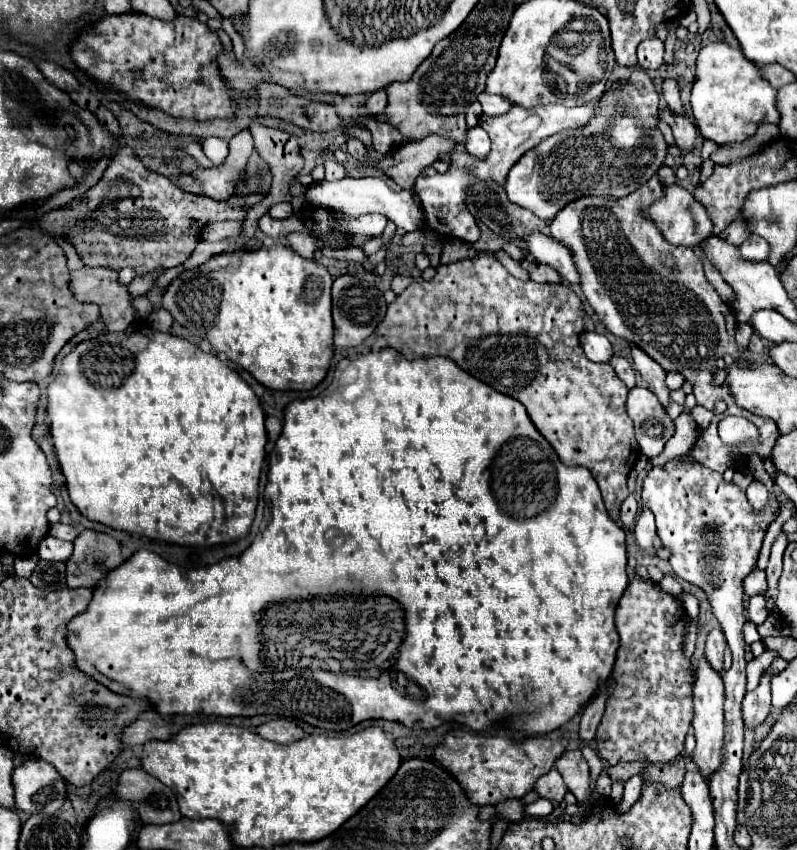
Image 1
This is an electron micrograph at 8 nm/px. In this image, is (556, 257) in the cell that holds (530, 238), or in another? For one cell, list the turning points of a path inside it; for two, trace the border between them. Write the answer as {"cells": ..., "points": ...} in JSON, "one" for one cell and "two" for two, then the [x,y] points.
{"cells":"one","points":[[543,249]]}

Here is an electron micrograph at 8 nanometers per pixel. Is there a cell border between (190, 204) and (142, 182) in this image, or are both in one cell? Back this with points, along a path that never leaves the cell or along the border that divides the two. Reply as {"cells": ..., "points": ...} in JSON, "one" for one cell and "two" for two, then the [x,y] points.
{"cells":"one","points":[[173,209],[150,186]]}

